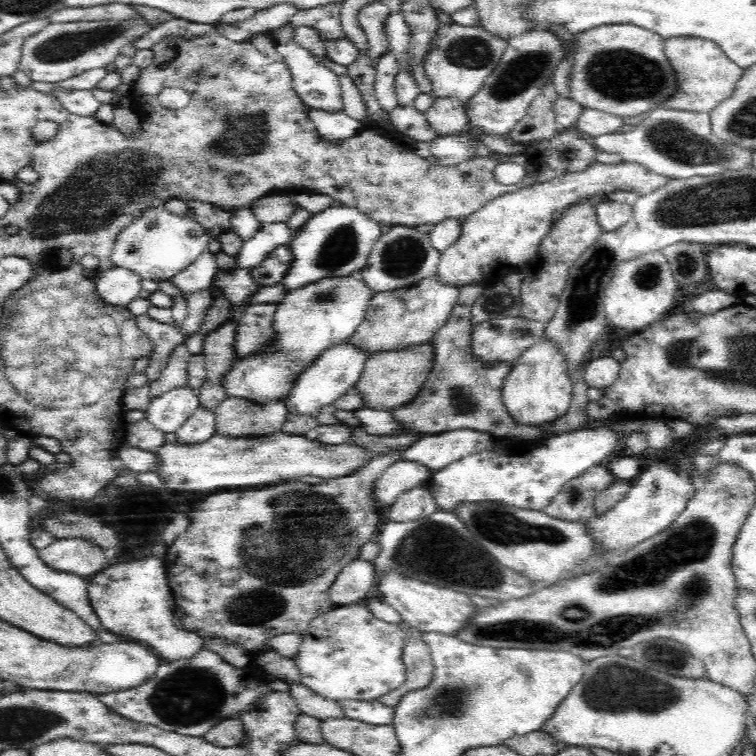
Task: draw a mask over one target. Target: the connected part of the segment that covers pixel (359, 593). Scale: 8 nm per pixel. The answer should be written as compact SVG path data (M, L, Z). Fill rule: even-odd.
M357 559L352 562L349 566L346 566L342 570L342 573L336 578L334 584L330 587L330 598L338 605L349 605L357 603L358 601L369 598L369 592L376 586L376 579L374 579L374 567L372 562Z

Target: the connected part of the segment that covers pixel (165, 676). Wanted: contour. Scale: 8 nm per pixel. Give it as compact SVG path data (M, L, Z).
M200 647L193 655L184 658L163 661L157 668L156 674L136 689L124 690L118 694L106 694L98 698L114 713L130 722L155 726L180 736L190 738L206 738L210 730L216 728L224 720L242 719L244 714L258 708L260 700L274 694L277 690L272 687L270 677L265 677L262 667L250 663L246 666L234 666L217 652Z

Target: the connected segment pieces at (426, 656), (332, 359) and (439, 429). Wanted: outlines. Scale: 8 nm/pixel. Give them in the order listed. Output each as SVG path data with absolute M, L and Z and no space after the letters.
M411 628L411 644L404 648L404 663L408 667L408 676L404 686L380 698L382 703L396 708L408 694L426 690L436 680L436 665L430 649L420 641L419 630Z
M342 342L340 346L334 346L332 350L328 350L323 358L300 376L298 386L292 390L292 394L284 402L287 413L290 416L316 418L324 406L334 404L338 398L348 394L348 390L355 386L365 367L366 358L367 356L361 354L361 350L353 350L347 342Z
M467 286L459 291L458 306L452 311L444 326L436 332L431 345L434 362L428 380L424 382L418 398L394 410L396 420L404 421L408 427L416 427L426 434L445 433L458 429L474 429L491 432L498 438L504 438L511 443L528 443L539 437L541 428L518 426L505 409L502 390L506 378L510 377L516 368L516 362L508 359L482 359L472 352L473 326L470 324L472 305L482 297L485 286Z

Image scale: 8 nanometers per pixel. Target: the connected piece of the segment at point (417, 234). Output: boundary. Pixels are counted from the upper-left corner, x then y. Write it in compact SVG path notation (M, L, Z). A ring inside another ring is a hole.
M391 225L374 243L368 266L359 273L359 277L366 281L374 293L394 293L430 280L437 273L441 258L442 251L434 246L430 234L416 227Z

